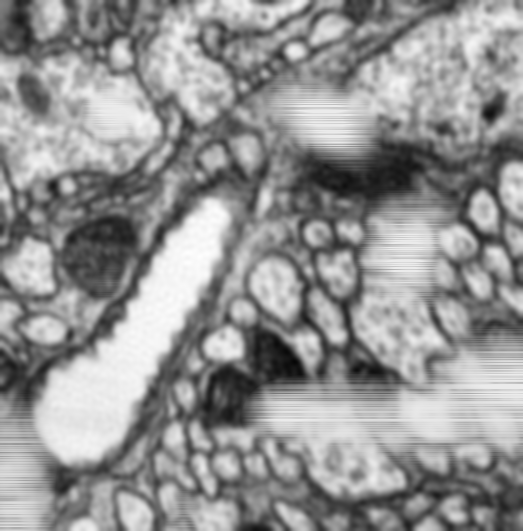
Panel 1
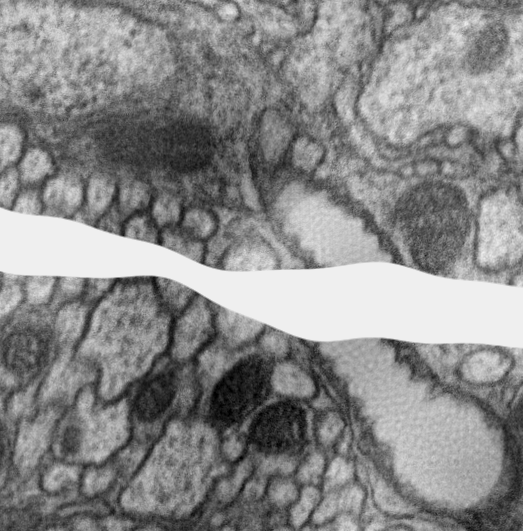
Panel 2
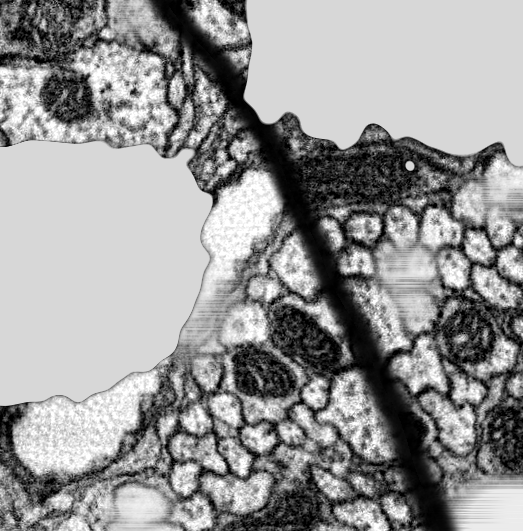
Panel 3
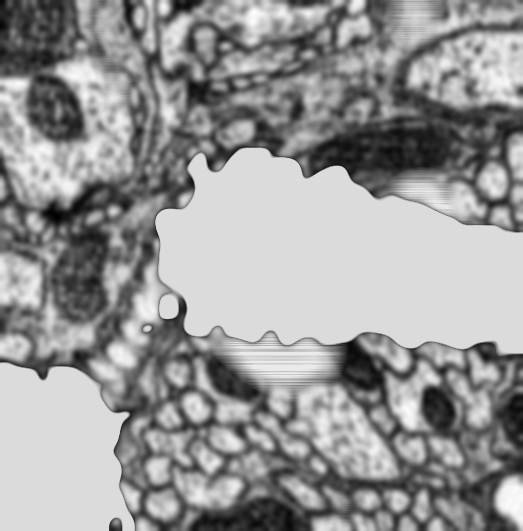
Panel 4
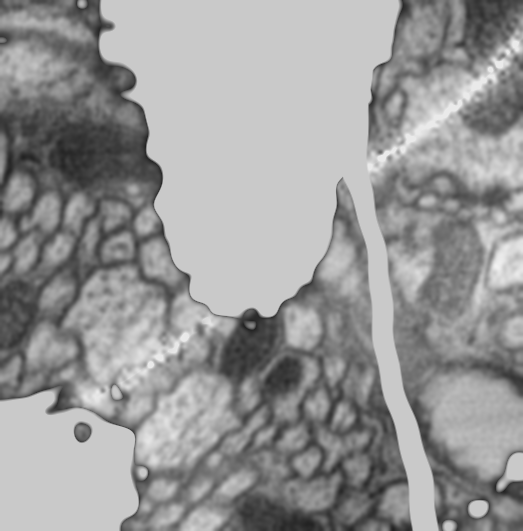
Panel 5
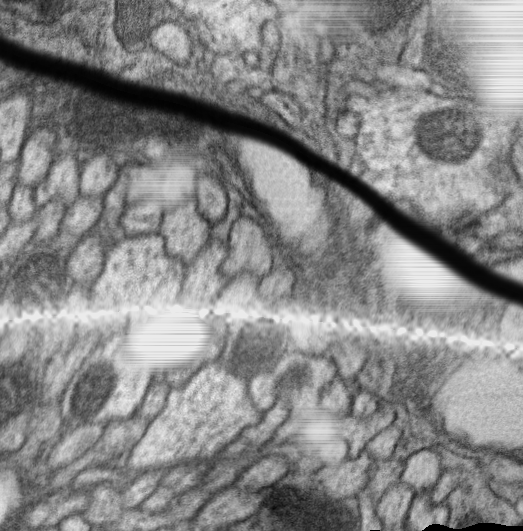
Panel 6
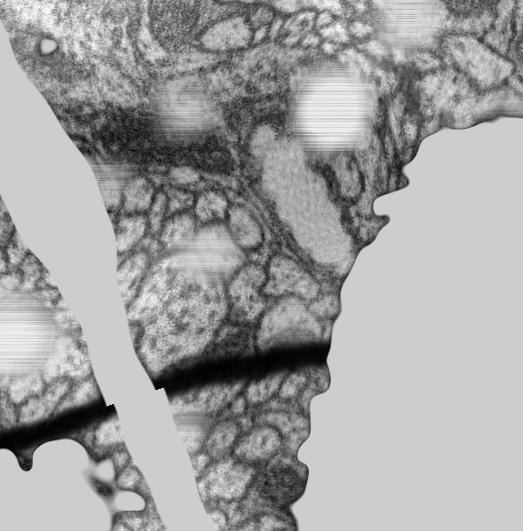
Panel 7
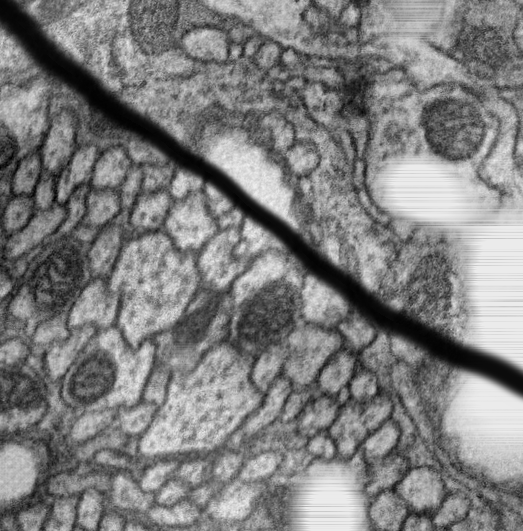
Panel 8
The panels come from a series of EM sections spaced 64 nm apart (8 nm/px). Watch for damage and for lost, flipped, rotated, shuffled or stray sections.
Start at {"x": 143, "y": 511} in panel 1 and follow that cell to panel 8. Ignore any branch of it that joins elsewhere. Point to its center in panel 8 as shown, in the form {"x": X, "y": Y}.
{"x": 423, "y": 489}

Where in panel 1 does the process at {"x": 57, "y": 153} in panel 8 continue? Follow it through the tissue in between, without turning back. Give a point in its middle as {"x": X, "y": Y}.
{"x": 483, "y": 214}

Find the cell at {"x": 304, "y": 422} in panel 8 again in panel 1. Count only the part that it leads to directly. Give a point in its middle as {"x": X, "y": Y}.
{"x": 226, "y": 465}

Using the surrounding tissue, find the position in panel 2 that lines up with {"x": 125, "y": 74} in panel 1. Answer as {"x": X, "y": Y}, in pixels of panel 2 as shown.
{"x": 395, "y": 40}

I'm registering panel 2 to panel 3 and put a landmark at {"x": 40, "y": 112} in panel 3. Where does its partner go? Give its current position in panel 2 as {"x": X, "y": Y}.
{"x": 509, "y": 64}

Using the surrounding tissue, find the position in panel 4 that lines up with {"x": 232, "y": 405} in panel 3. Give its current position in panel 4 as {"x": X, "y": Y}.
{"x": 202, "y": 409}

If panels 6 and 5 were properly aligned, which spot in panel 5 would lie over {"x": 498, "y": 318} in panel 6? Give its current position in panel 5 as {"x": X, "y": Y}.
{"x": 502, "y": 329}

